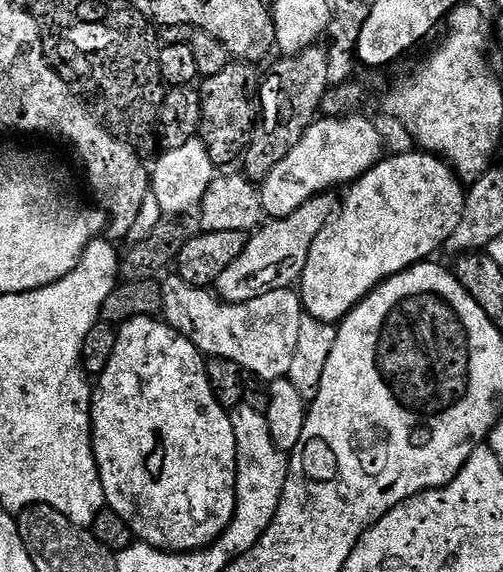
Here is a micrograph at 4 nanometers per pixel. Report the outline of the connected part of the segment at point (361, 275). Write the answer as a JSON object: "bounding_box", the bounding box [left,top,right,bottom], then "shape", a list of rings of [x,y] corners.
{"bounding_box":[300,153,464,323],"shape":[[[417,153],[383,157],[361,178],[349,183],[347,190],[350,191],[340,198],[328,224],[324,224],[316,240],[312,240],[312,252],[308,252],[300,279],[300,297],[305,313],[321,322],[341,323],[383,280],[418,262],[427,261],[438,249],[441,251],[445,247],[464,212],[464,182],[454,167],[438,155]]]}

